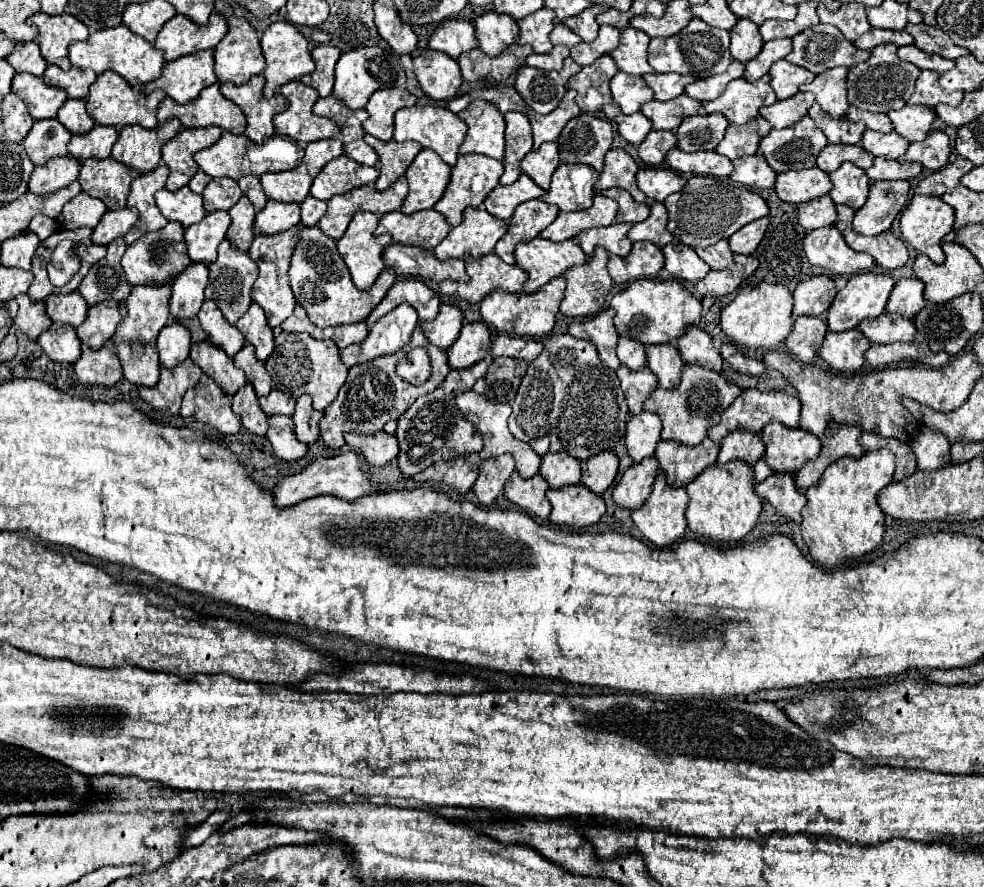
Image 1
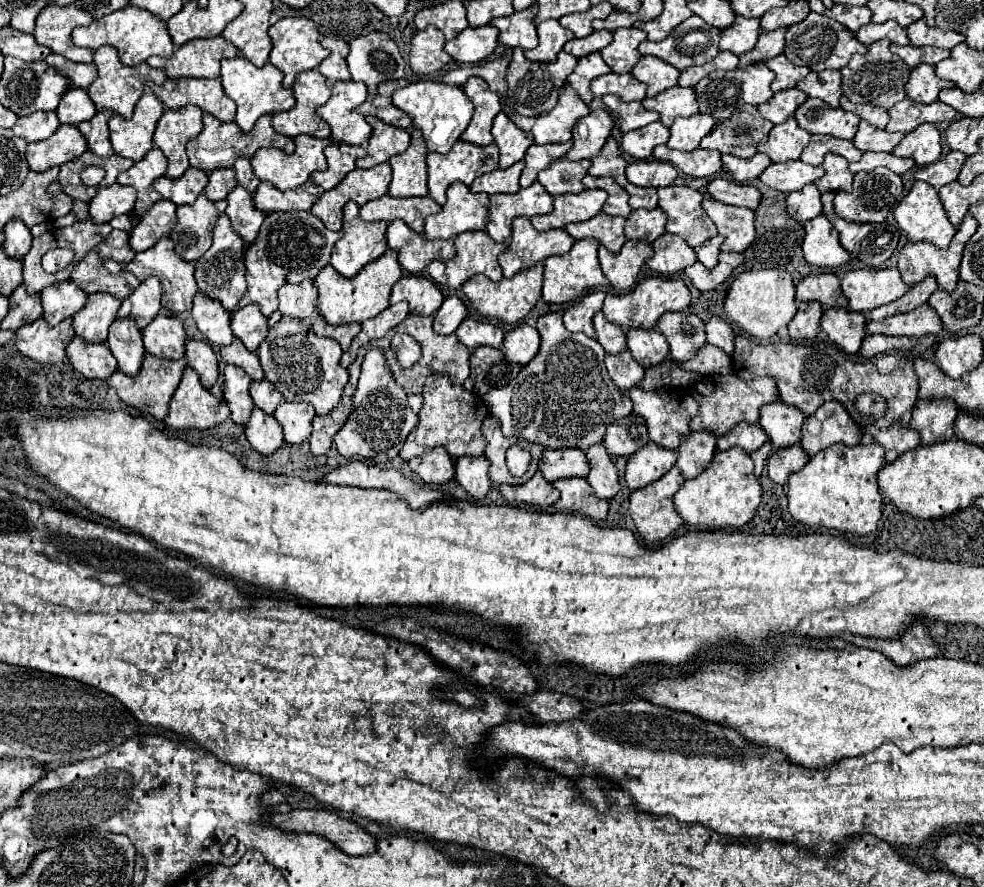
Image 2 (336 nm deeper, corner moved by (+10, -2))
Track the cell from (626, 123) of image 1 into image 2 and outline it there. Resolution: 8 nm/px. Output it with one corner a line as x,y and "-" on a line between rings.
607,94
607,96
603,96
603,102
605,102
607,110
609,110
609,112
615,116
615,120
619,122
621,132
635,130
635,128
643,128
643,126
659,120
659,114
657,114
657,112
645,110
645,108
641,106
641,102
637,102
637,100
625,102
625,100
619,100
619,96

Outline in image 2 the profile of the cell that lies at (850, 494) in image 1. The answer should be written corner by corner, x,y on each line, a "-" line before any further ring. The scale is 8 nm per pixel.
877,442
867,446
835,444
815,454
787,480
791,516
807,526
825,526
843,534
867,536
877,530
883,500
877,490
877,472
885,464
885,448

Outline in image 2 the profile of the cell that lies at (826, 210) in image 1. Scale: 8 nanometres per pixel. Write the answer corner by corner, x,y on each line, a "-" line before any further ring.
807,184
797,192
787,194
787,212
797,222
807,222
821,214
821,192
815,184

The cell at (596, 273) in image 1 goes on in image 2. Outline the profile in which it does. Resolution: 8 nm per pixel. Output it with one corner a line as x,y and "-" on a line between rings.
585,238
581,242
575,242
567,254
551,256
545,260
541,294
547,304
567,304
583,296
589,288
601,286
605,282
605,274
597,260
597,248
599,248
599,242
595,238

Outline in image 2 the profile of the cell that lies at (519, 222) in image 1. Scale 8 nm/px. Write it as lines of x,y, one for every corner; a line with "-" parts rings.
535,180
529,188
521,188
515,194
491,194
489,196
489,224
487,234
495,242
507,242
511,238
511,222
517,216
549,214
553,210
553,198

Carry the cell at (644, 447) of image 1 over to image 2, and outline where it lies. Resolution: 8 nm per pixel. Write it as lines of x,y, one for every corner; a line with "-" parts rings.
637,414
617,420
607,428
603,444
611,456
631,456
633,452
649,444
645,420

